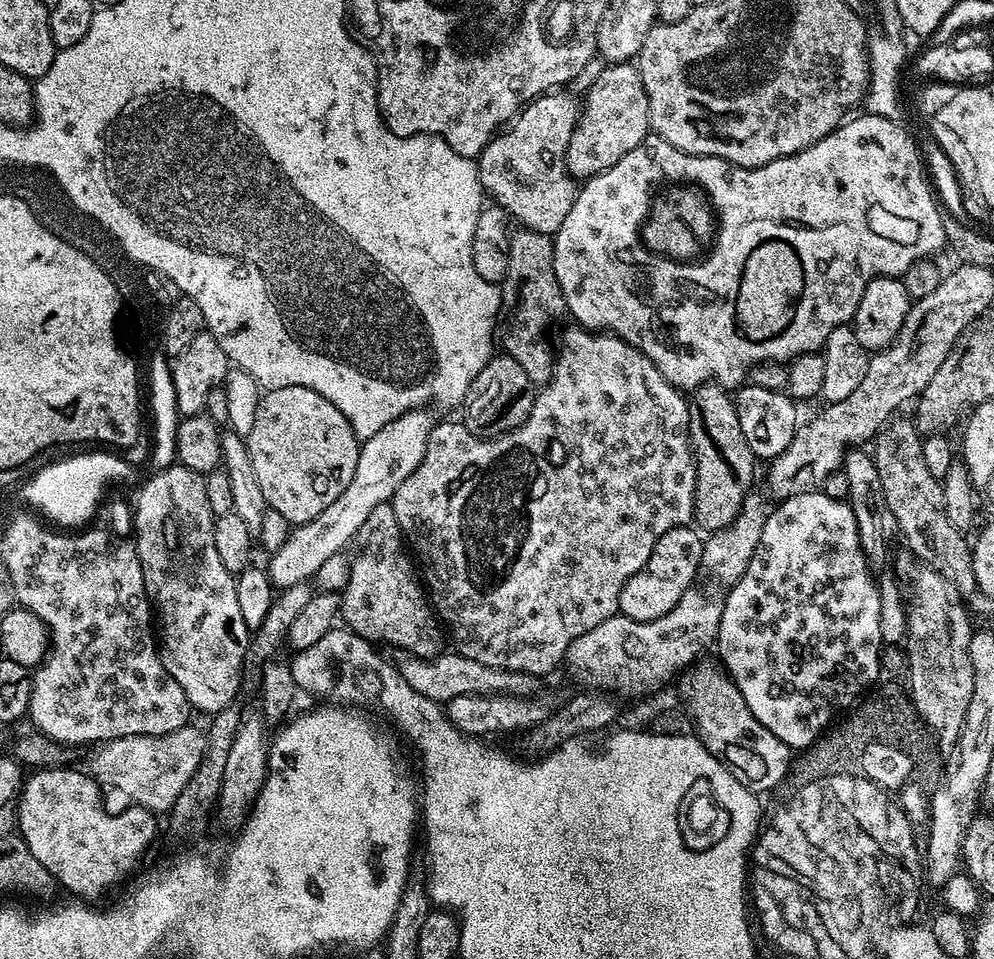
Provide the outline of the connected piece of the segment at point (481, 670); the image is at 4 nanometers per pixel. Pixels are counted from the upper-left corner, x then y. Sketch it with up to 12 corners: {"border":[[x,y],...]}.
{"border":[[455,650],[408,656],[400,677],[420,696],[531,696],[537,677]]}

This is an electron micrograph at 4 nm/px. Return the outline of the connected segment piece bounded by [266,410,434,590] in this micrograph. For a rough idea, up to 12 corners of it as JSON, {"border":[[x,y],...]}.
{"border":[[403,412],[363,441],[354,478],[266,563],[311,581],[422,462],[434,417]]}

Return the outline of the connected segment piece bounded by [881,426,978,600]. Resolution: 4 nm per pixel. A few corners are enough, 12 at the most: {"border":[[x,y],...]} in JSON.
{"border":[[904,429],[881,471],[882,502],[905,545],[964,600],[972,547]]}

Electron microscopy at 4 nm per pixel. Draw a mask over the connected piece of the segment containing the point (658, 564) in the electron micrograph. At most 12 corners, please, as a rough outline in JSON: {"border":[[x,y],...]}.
{"border":[[701,533],[662,534],[646,566],[623,584],[619,613],[653,621],[699,575]]}

